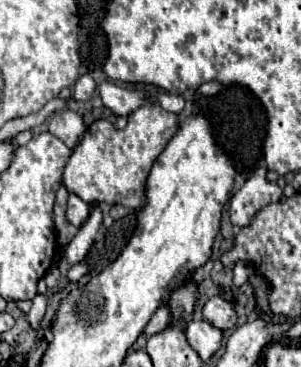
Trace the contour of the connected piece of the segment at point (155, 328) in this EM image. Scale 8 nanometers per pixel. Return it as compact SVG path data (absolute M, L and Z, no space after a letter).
M164 305L164 307L160 307L154 315L152 315L152 319L150 319L150 323L146 325L146 329L144 329L144 333L146 335L154 335L154 333L160 333L162 329L166 329L168 325L172 325L176 319L172 317L172 313L168 311L168 307Z

